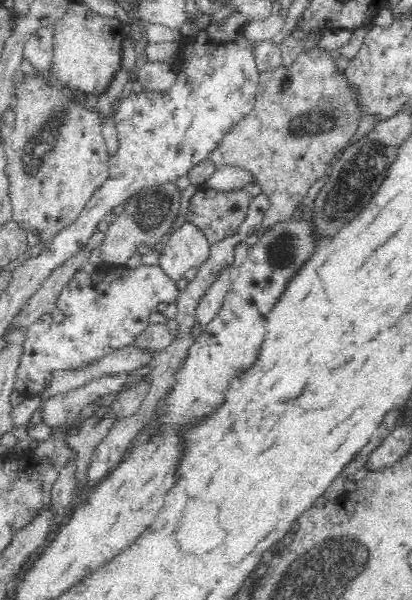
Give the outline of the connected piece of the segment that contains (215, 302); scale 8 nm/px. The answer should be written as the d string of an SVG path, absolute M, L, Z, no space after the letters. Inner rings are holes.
M229 270L223 271L223 273L219 275L219 279L211 285L211 289L205 293L205 296L203 296L197 304L195 309L195 324L201 325L203 329L209 326L209 323L211 323L211 321L217 317L219 311L221 311L222 303L232 284L229 275Z

